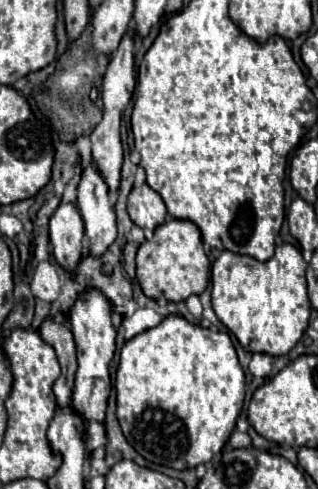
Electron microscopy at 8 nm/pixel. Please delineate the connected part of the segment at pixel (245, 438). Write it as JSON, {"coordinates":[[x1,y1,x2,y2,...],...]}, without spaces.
{"coordinates":[[234,430,232,436,230,436,230,440,228,440,228,444,230,444,232,448,248,448,250,442,252,442,250,436,248,436,246,432,240,432,240,430]]}

